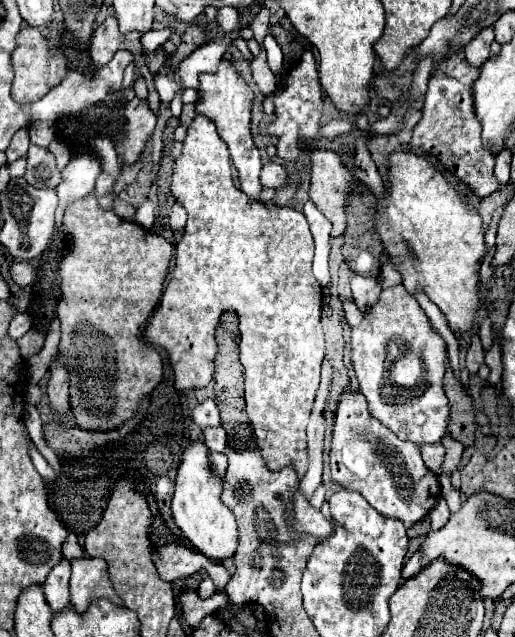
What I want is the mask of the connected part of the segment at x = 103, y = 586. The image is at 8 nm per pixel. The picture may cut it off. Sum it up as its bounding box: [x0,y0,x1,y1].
[70,558,126,614]

